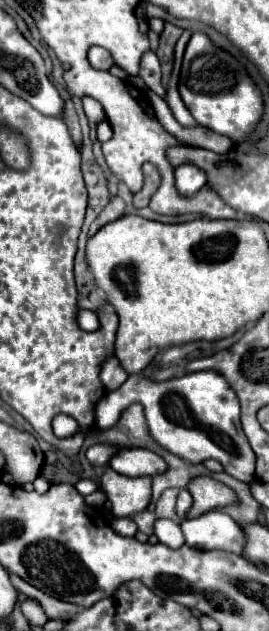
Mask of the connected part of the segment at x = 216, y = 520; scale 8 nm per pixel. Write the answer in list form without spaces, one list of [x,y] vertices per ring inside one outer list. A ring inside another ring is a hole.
[[[210,510],[198,518],[182,522],[182,532],[186,544],[200,550],[226,550],[242,554],[246,542],[240,524],[218,510]]]

